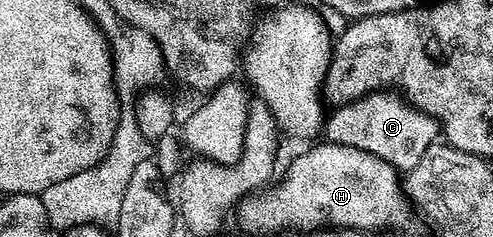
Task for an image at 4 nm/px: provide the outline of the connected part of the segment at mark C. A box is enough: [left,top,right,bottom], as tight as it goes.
[325,90,441,173]

